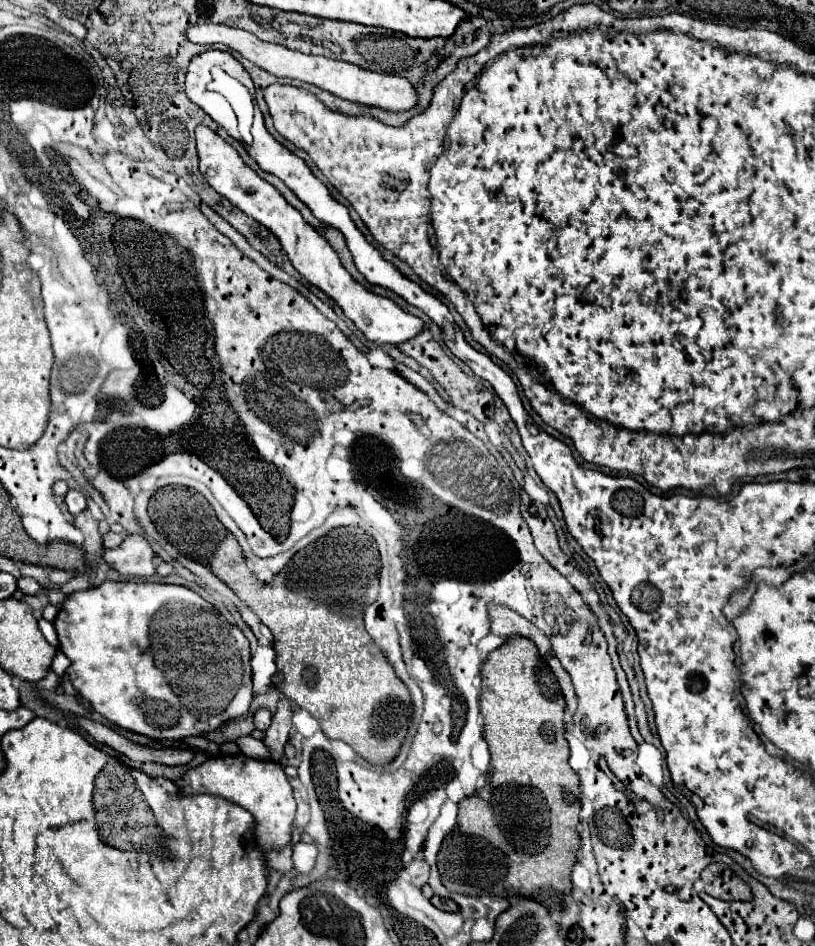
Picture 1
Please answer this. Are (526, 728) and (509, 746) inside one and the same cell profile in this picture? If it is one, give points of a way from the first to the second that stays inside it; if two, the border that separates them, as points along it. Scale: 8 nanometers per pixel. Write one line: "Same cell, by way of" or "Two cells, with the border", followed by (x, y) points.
Same cell, by way of (521, 738)

